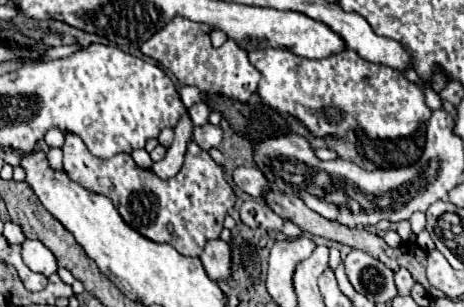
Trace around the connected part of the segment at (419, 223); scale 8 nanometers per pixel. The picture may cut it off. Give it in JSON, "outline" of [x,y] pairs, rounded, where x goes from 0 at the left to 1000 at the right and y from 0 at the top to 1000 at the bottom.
{"outline":[[[890,694],[881,726],[886,726],[886,752],[890,752],[890,779],[886,785],[894,785],[899,765],[916,746],[916,694]]]}

